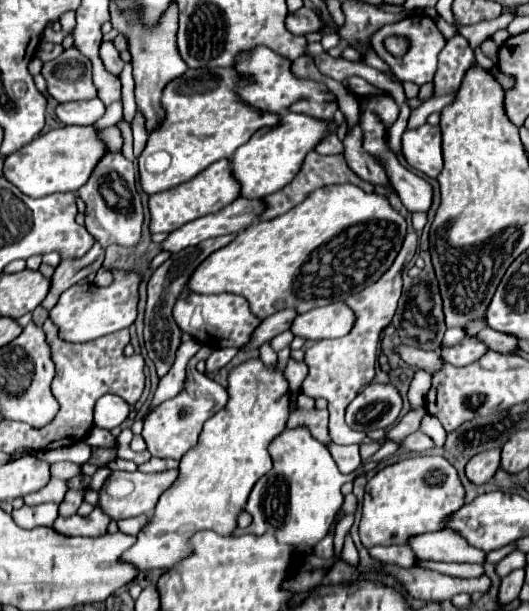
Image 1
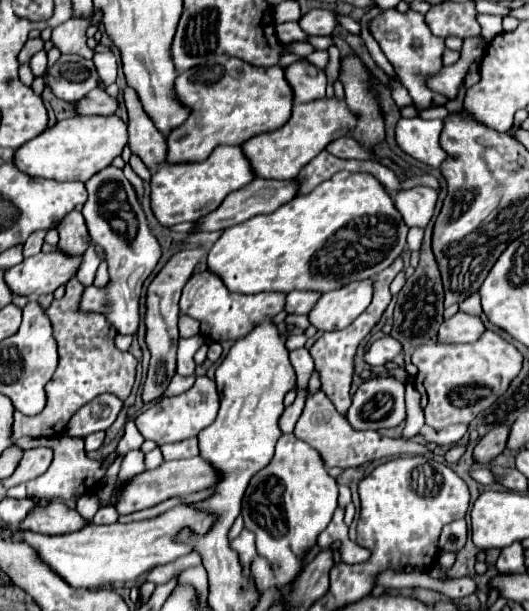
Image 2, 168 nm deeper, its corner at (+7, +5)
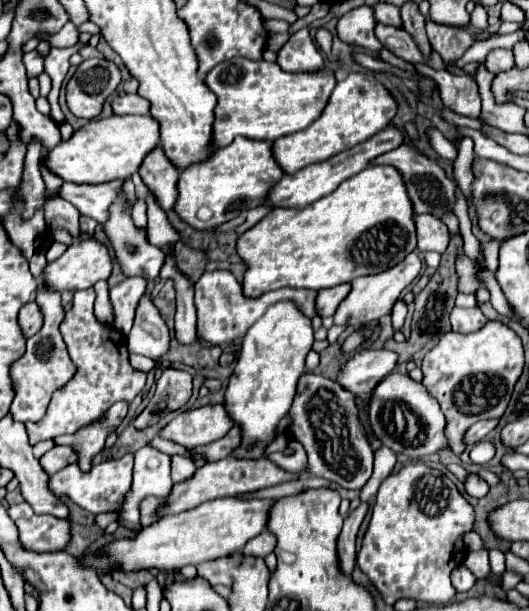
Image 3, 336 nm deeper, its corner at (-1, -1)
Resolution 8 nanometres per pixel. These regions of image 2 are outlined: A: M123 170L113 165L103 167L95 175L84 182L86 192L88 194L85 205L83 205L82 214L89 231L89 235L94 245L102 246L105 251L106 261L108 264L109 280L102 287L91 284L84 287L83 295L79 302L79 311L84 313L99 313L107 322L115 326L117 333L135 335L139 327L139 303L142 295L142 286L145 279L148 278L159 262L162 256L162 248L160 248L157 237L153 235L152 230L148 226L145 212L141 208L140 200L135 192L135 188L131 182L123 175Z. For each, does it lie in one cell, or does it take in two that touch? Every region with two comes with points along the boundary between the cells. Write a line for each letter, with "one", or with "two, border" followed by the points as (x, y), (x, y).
A: one

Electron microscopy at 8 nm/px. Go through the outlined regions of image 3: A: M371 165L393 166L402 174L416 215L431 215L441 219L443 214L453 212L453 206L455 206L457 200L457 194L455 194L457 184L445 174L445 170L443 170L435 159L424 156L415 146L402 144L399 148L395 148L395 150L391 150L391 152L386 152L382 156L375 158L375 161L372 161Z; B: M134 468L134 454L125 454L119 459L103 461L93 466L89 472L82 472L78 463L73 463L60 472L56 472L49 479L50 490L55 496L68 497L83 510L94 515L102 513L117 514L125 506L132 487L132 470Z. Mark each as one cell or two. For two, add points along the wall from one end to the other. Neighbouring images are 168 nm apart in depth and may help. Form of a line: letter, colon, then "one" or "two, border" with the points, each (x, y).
A: one
B: one

